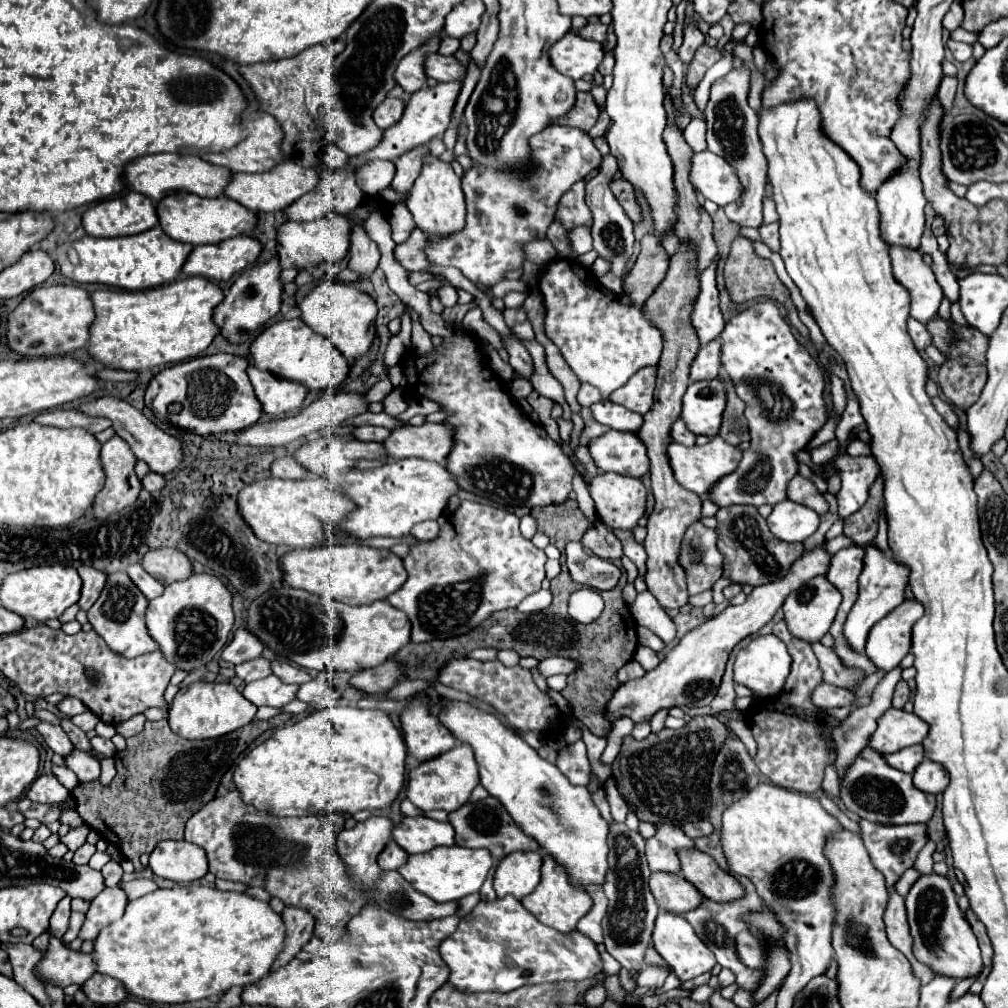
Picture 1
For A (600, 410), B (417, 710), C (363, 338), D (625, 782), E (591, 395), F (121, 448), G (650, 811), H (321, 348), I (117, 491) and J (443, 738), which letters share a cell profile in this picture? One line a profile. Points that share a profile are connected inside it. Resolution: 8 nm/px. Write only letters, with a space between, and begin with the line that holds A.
A
B J
C
D G
E
F I
H

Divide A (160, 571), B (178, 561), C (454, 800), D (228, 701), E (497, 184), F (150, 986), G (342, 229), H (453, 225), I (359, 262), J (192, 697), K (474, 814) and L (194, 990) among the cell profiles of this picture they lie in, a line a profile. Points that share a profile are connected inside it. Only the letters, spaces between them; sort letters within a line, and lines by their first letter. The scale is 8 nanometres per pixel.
A B
C
D J
E
F L
G
H
I
K

